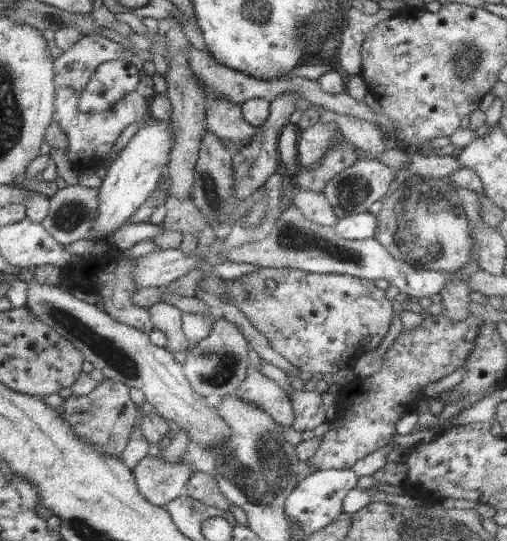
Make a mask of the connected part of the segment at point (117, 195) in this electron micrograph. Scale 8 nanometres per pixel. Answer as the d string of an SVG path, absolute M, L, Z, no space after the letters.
M149 119L142 128L138 128L126 146L118 152L101 180L98 188L98 215L90 225L90 240L104 238L114 233L120 225L126 223L132 212L136 212L156 188L158 177L165 173L168 163L168 151L172 149L172 128L170 121Z

